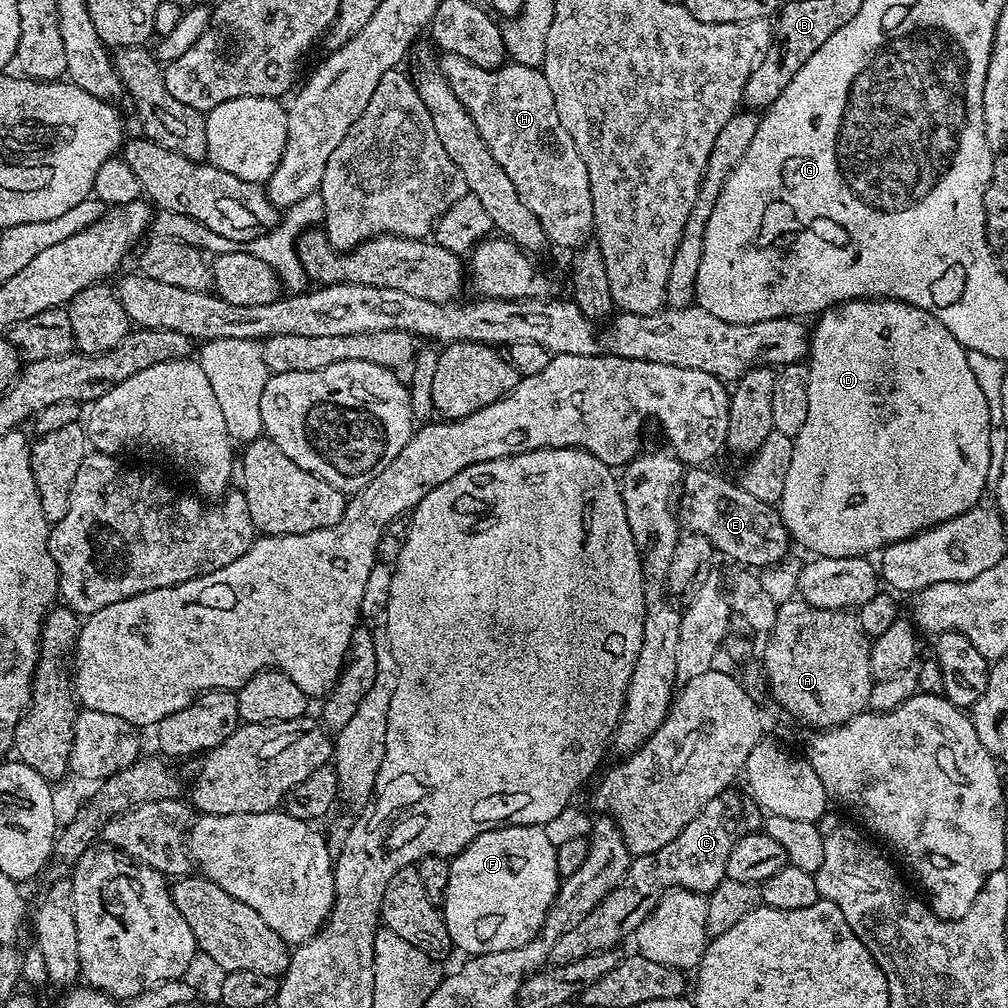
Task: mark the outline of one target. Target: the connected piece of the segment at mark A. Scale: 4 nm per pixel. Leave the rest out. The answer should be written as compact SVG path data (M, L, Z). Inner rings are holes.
M799 598L790 599L781 603L775 609L776 625L772 631L767 633L764 644L764 672L768 675L768 688L772 691L772 696L789 712L792 716L797 716L804 724L809 724L812 730L827 730L829 728L838 728L841 724L848 723L849 720L859 716L861 712L868 708L868 699L870 690L874 683L874 677L870 666L870 656L872 654L873 641L864 633L862 622L855 611L839 608L838 610L826 610L818 606L810 606L805 600Z

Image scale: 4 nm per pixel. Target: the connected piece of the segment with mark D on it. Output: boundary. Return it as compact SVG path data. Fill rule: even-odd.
M861 298L845 300L835 308L827 309L815 321L816 329L810 332L810 367L812 370L812 386L810 388L810 410L806 414L806 422L801 426L792 441L792 461L790 474L786 476L784 493L780 495L778 509L783 516L795 543L805 544L816 556L830 558L846 558L847 556L863 556L872 551L883 550L899 540L909 539L924 529L933 528L964 512L970 511L981 503L980 495L984 487L989 487L988 471L993 471L992 429L994 414L988 408L986 394L974 378L974 370L970 370L968 352L954 338L934 314L922 310L913 304L901 300L887 298Z

